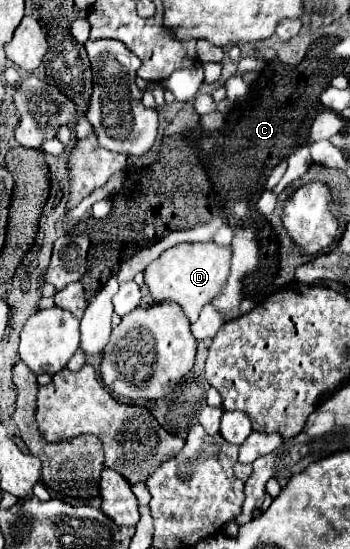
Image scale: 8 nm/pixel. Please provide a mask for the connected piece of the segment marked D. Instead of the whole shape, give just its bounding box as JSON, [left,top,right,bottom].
[145,241,233,323]

